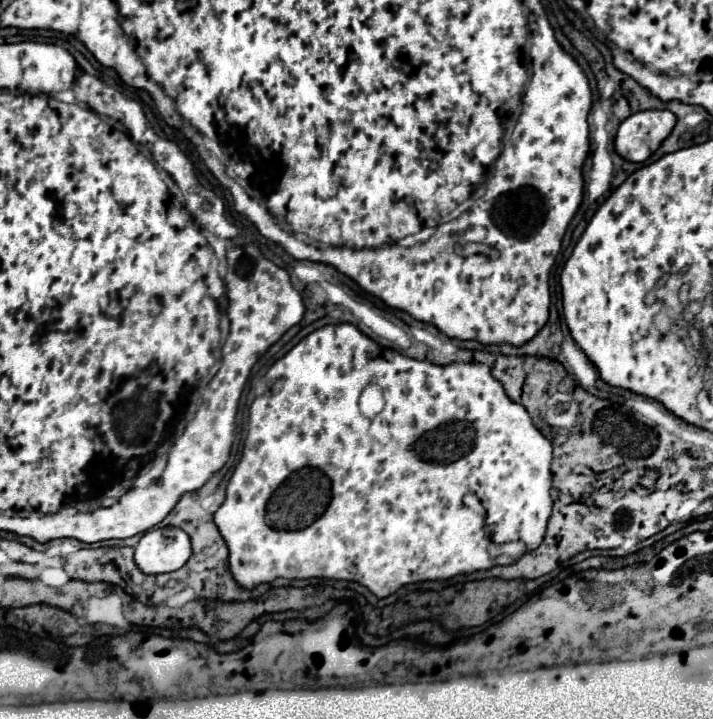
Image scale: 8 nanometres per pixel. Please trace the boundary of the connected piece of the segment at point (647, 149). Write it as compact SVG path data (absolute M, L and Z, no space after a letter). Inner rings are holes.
M644 110L626 118L616 134L616 152L630 162L644 162L670 136L676 116L670 110Z

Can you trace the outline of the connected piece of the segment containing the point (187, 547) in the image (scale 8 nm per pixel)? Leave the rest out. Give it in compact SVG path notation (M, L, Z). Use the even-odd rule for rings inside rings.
M174 526L148 530L134 550L134 560L144 574L174 572L192 556L190 536Z

